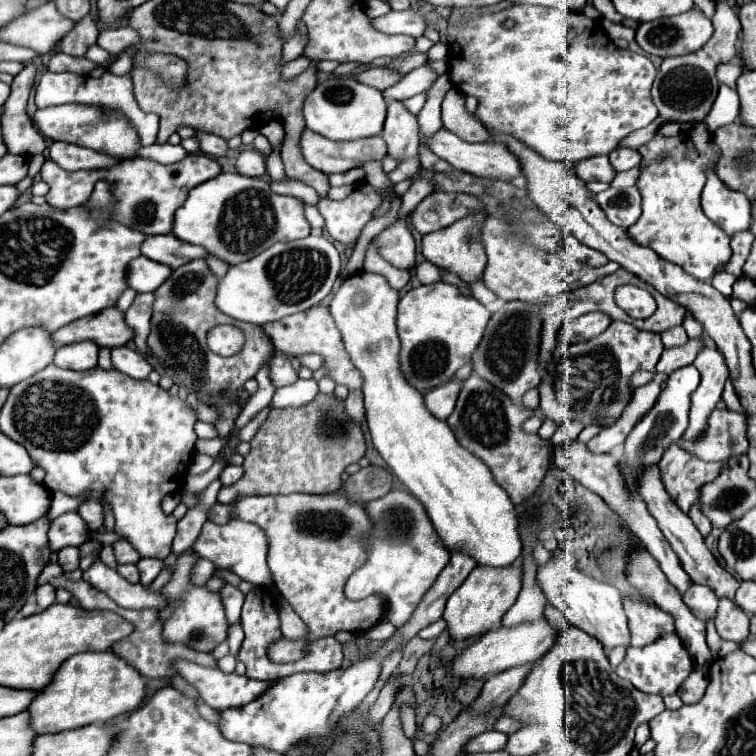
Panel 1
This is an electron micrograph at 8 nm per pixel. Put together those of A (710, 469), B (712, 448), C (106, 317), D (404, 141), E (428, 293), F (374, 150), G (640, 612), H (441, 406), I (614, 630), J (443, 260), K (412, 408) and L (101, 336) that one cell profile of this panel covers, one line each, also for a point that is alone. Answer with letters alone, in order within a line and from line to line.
A
B
C L
D
E
F
G
H
I
J
K

